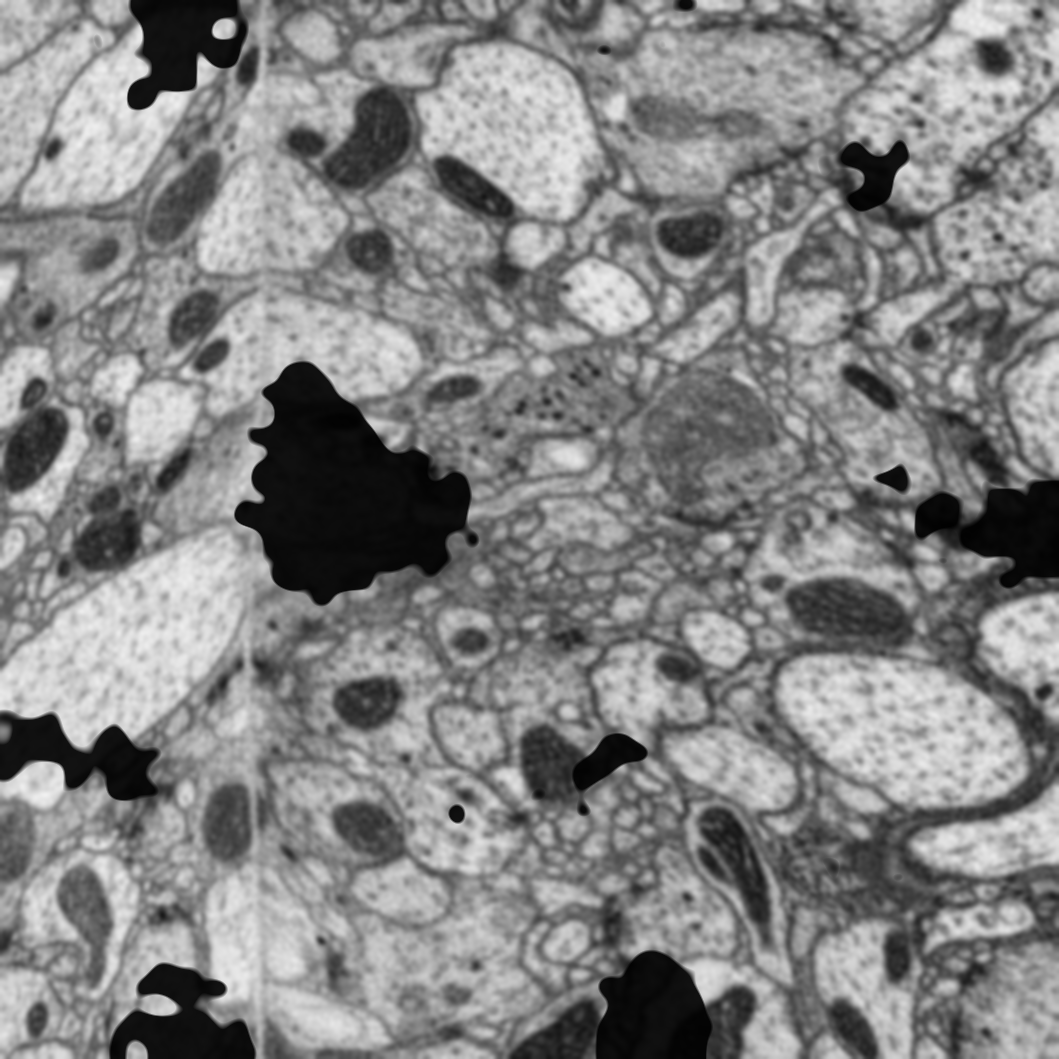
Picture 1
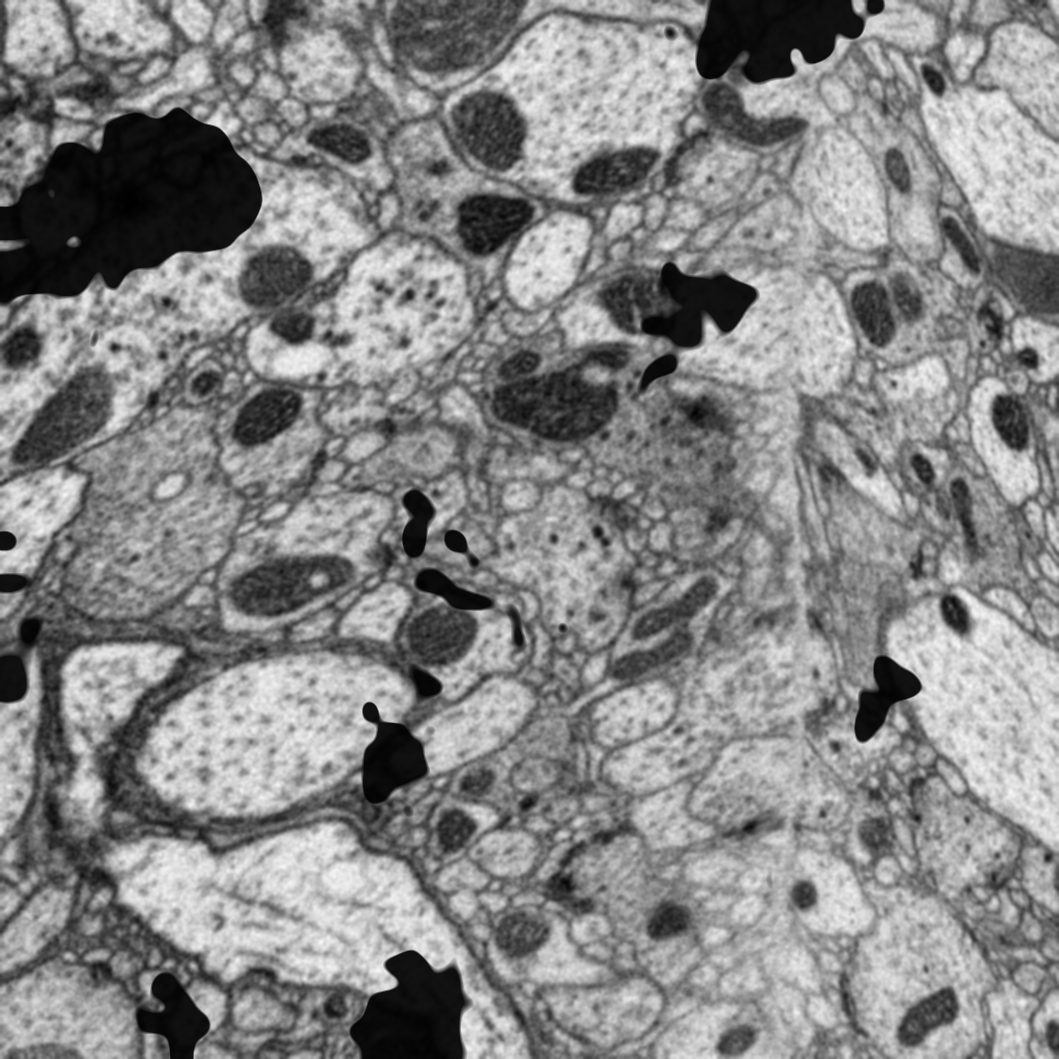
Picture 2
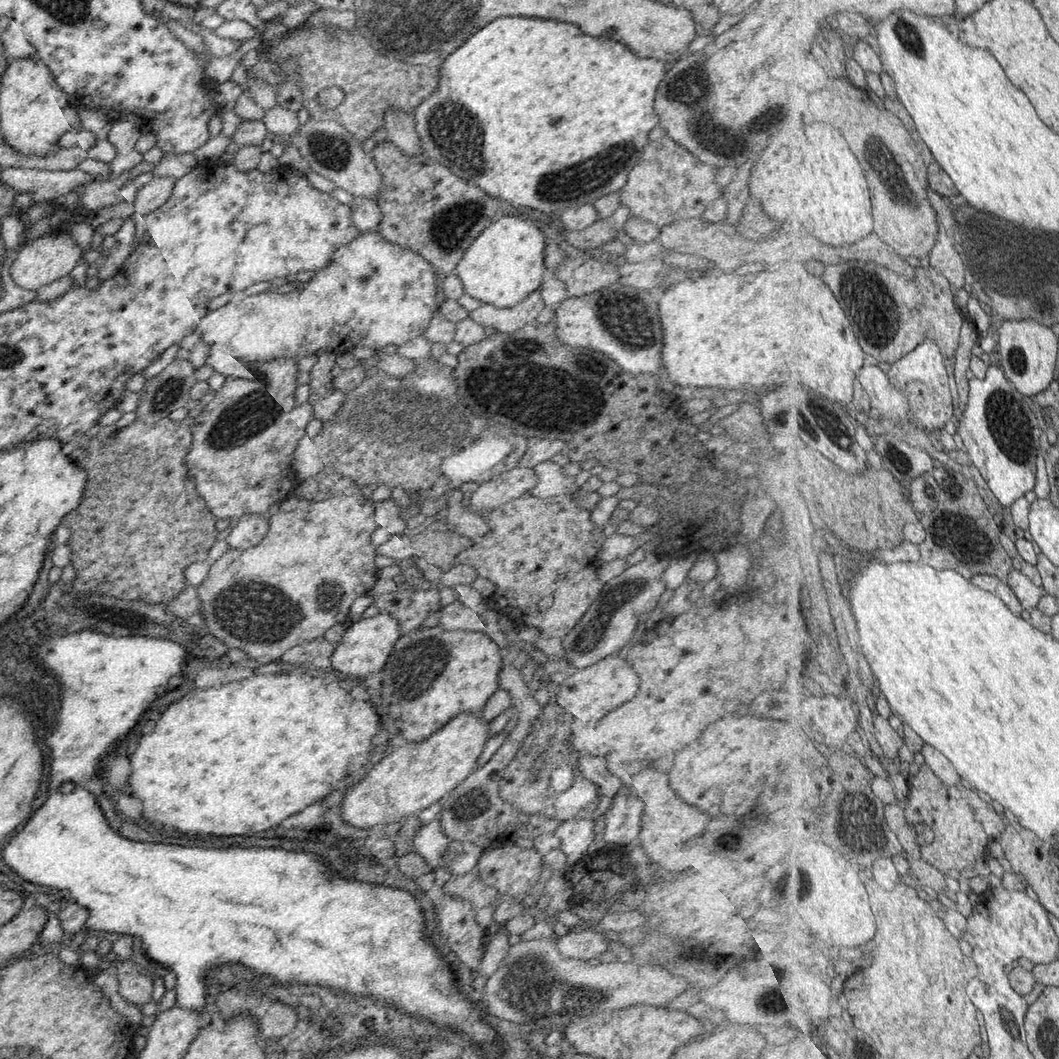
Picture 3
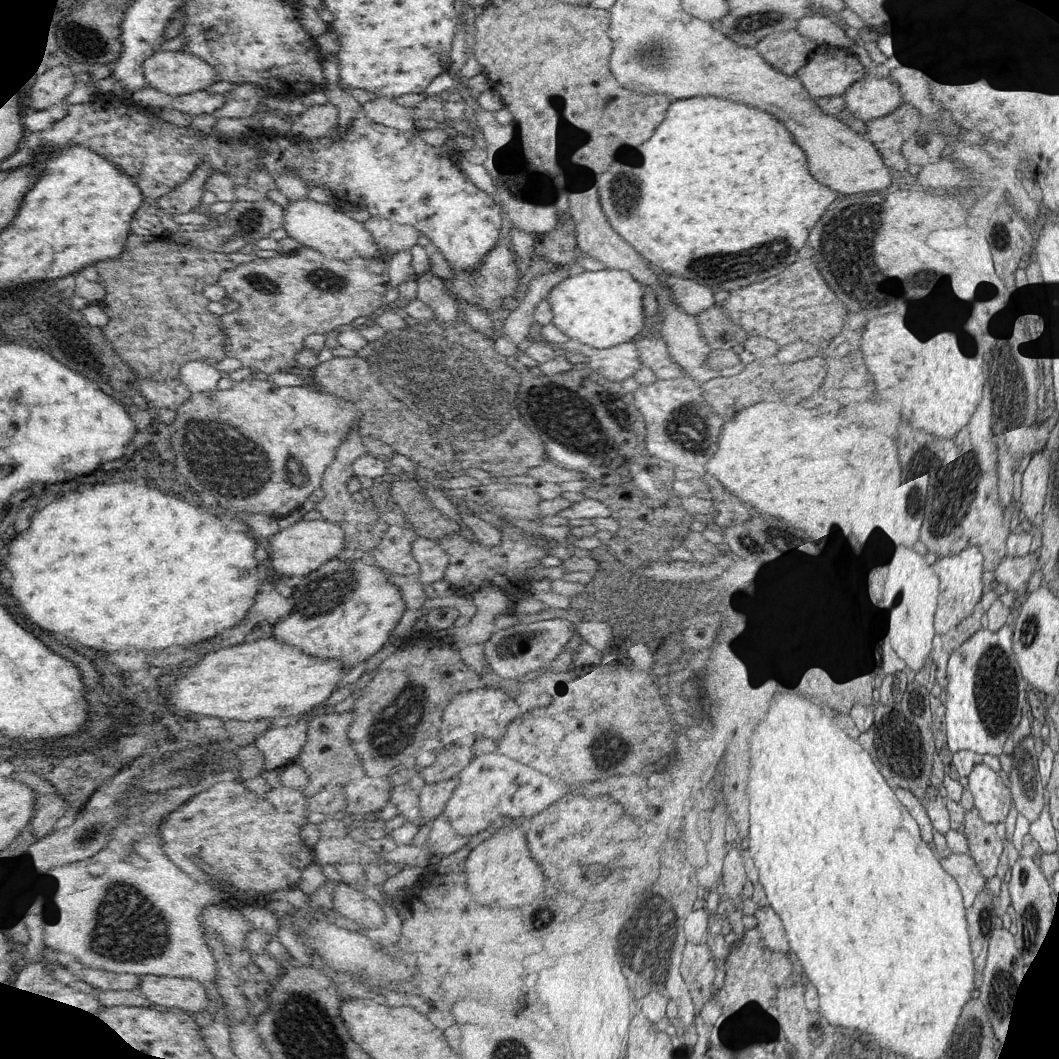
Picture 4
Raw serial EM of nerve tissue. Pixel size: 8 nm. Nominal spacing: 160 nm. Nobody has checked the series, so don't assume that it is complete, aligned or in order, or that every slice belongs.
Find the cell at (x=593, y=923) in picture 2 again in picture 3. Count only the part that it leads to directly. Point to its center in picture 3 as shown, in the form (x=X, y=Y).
(x=592, y=945)

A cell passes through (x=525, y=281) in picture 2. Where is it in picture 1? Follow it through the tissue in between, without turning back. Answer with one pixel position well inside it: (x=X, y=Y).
(x=607, y=299)

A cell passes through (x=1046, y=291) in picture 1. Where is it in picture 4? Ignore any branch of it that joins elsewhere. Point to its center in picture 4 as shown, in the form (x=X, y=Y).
(x=170, y=73)

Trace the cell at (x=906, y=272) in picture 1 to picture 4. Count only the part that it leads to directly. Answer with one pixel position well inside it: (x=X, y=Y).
(x=317, y=120)

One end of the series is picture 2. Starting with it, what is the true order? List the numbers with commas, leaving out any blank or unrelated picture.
2, 3, 4, 1

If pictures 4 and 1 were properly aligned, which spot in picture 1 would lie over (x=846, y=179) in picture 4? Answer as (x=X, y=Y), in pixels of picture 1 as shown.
(x=398, y=65)

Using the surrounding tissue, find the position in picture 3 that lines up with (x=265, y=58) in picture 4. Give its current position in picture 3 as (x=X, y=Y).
(x=82, y=225)

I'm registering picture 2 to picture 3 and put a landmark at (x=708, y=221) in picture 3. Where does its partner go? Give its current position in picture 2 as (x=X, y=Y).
(x=722, y=219)

